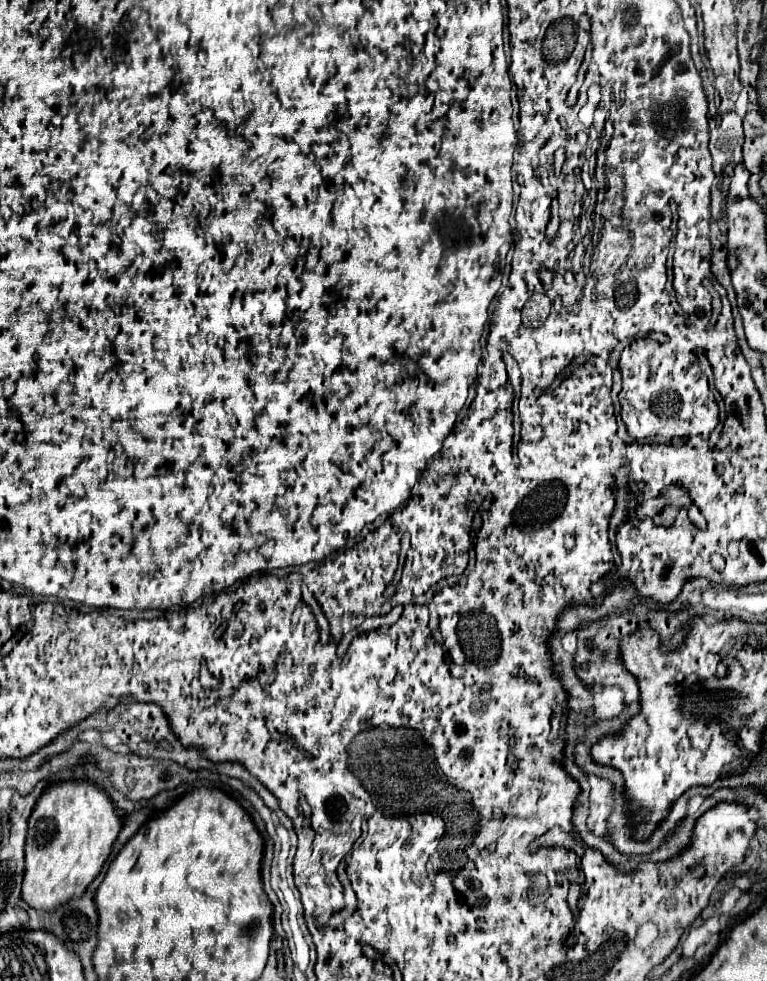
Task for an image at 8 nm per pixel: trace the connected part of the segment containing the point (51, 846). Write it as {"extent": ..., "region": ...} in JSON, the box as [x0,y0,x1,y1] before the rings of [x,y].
{"extent":[22,781,122,911],"region":[[[66,781],[50,785],[36,803],[36,809],[30,815],[30,829],[26,837],[26,867],[24,867],[24,883],[22,883],[22,899],[36,911],[54,911],[60,905],[68,903],[72,897],[80,897],[86,887],[98,877],[102,871],[112,843],[116,841],[122,819],[116,813],[112,799],[90,781]]]}

